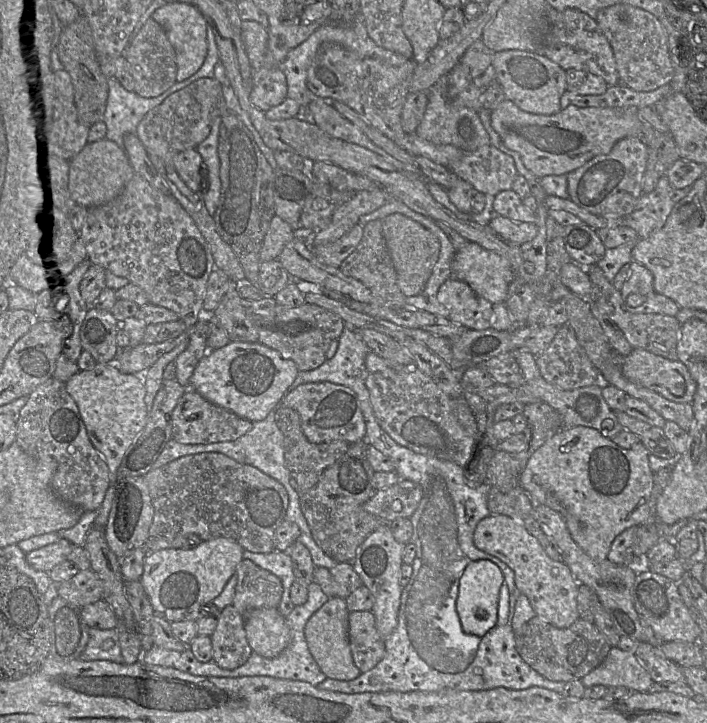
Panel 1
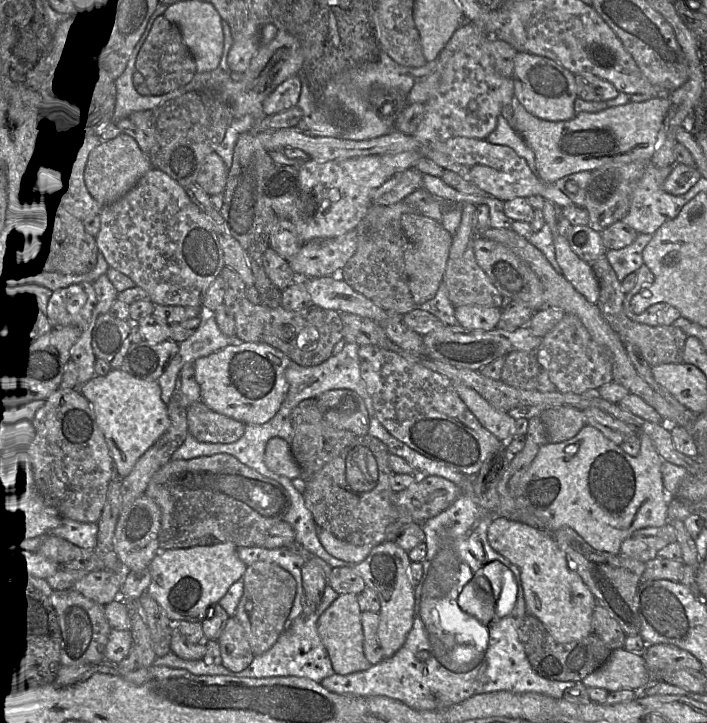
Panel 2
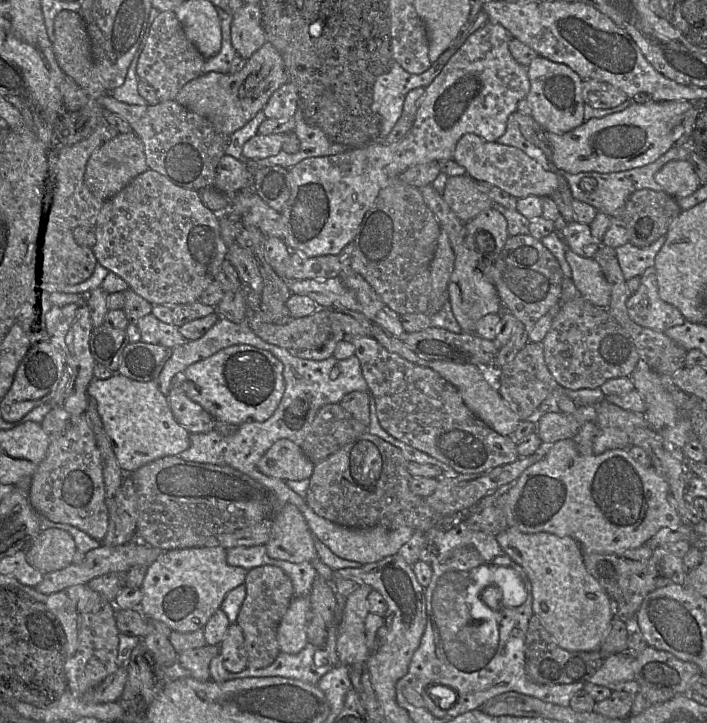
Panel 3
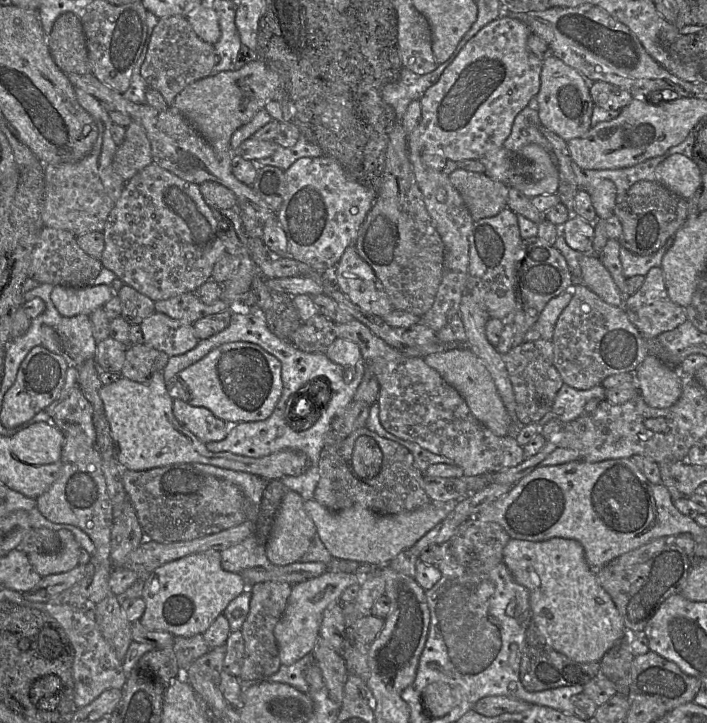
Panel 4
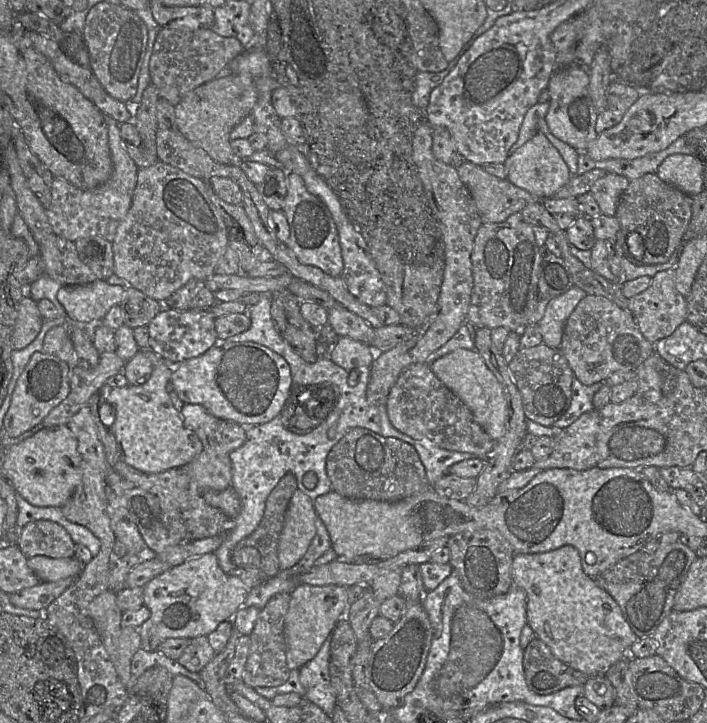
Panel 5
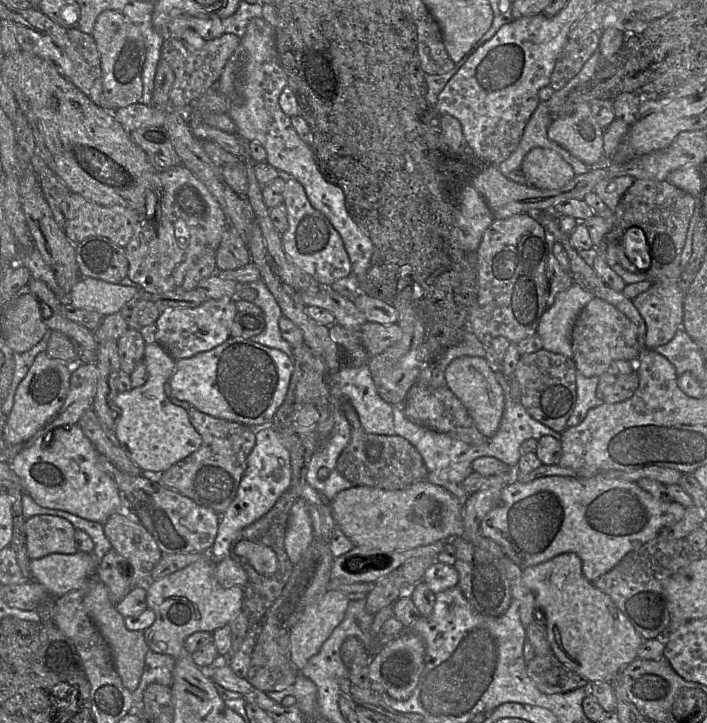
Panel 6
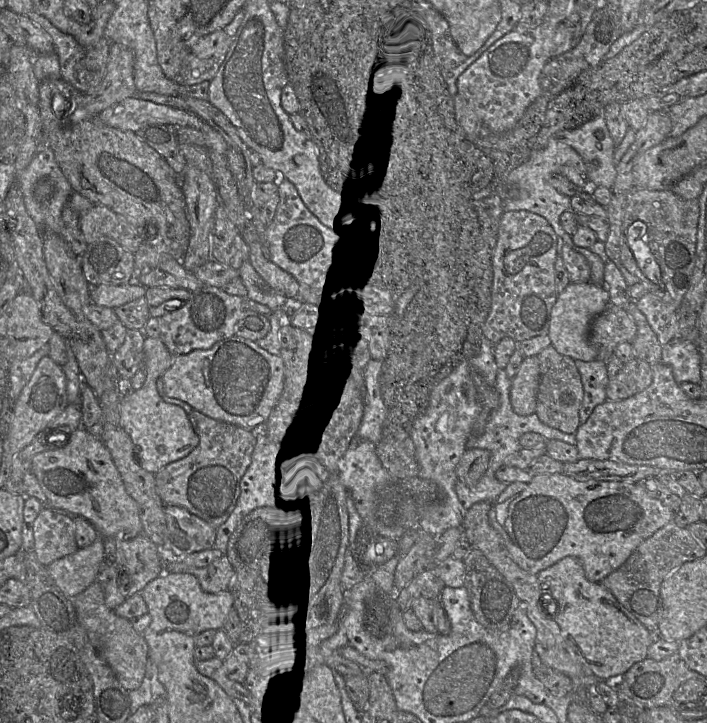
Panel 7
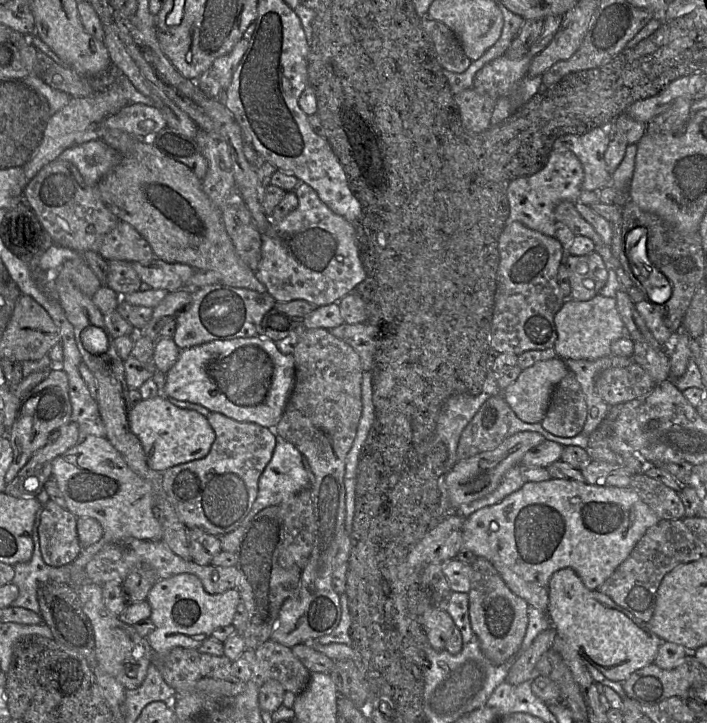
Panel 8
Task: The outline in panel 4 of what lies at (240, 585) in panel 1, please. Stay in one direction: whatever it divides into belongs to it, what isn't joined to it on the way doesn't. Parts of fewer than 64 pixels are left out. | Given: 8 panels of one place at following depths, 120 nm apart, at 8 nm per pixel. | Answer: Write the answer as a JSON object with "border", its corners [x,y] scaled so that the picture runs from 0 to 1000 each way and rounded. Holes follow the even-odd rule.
{"border":[[[392,804],[356,809],[352,848],[339,871],[347,892],[339,941],[371,939],[389,932],[397,923],[388,870],[405,844],[413,812],[409,806]]]}

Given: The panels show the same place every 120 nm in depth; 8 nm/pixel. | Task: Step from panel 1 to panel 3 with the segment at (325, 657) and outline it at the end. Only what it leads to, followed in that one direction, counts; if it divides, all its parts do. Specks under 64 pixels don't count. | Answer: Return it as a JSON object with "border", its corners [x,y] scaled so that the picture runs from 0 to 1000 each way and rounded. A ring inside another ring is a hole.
{"border":[[[519,808],[489,827],[485,851],[477,863],[475,900],[479,917],[496,921],[515,917],[525,903],[518,893],[516,856],[521,848],[519,826],[528,815]]]}

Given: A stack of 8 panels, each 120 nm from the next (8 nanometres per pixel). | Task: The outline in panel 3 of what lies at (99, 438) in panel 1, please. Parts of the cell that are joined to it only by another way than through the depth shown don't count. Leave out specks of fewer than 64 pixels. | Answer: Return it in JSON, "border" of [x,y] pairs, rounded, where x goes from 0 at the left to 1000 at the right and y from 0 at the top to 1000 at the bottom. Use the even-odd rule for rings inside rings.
{"border":[[[165,515],[158,521],[156,521],[153,524],[144,526],[144,524],[134,524],[133,523],[124,534],[123,545],[124,545],[124,549],[130,549],[132,552],[134,552],[134,555],[137,557],[137,567],[140,570],[143,580],[144,580],[149,596],[154,604],[157,614],[158,614],[165,639],[175,654],[187,654],[188,651],[197,649],[198,646],[209,642],[218,636],[222,636],[225,633],[231,633],[235,631],[252,631],[256,625],[259,625],[267,620],[269,599],[257,588],[255,588],[249,582],[249,580],[240,566],[238,549],[233,548],[228,542],[226,534],[225,534],[225,530],[222,526],[214,526],[211,528],[197,528],[197,527],[191,527],[184,523],[180,523],[178,520],[174,520],[173,517]]]}

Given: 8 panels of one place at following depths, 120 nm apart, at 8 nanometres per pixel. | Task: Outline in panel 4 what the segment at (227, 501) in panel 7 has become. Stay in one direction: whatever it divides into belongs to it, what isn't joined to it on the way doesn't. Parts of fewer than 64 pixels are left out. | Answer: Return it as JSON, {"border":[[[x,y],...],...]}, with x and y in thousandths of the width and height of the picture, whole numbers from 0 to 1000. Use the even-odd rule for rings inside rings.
{"border":[[[252,550],[245,553],[245,573],[256,588],[289,613],[315,609],[327,589],[296,566],[272,562]]]}

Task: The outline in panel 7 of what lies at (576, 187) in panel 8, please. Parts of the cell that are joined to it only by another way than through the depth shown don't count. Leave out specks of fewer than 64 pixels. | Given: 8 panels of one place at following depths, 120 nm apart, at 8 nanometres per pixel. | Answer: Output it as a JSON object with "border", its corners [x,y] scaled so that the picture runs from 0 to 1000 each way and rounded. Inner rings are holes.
{"border":[[[781,189],[769,206],[754,213],[744,224],[727,232],[719,241],[714,254],[706,254],[700,259],[700,267],[704,268],[711,277],[711,292],[748,293],[762,297],[774,306],[786,325],[796,326],[796,322],[799,321],[792,311],[792,300],[798,295],[808,293],[806,272],[791,267],[777,253],[778,245],[784,241],[791,241],[791,232],[795,230],[808,230],[820,242],[829,243],[829,230],[816,210],[806,202],[789,196]]]}

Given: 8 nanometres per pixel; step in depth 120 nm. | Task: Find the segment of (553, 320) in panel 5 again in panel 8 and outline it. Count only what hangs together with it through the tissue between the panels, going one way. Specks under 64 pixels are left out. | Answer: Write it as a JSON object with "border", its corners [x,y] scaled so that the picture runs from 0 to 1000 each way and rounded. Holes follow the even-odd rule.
{"border":[[[843,408],[832,416],[803,412],[784,438],[788,469],[782,479],[793,497],[843,498],[864,491],[864,477],[876,467],[887,466],[888,458],[873,429],[868,412]]]}

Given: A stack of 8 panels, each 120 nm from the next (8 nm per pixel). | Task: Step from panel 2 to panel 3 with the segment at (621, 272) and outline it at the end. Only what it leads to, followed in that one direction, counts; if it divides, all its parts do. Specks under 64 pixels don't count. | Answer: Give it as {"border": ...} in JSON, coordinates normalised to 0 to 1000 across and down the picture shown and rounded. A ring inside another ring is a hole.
{"border":[[[938,325],[917,342],[904,343],[890,335],[873,342],[870,347],[883,386],[888,389],[898,382],[907,383],[915,371],[924,369],[941,333],[942,326]]]}

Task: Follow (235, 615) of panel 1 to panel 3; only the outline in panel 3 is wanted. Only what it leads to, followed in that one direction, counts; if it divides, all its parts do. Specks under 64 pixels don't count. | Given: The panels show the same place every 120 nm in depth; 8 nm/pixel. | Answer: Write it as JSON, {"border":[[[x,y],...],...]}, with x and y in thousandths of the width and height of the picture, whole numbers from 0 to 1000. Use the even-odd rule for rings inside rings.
{"border":[[[325,863],[310,896],[315,921],[322,929],[338,931],[349,924],[347,882],[338,864]]]}

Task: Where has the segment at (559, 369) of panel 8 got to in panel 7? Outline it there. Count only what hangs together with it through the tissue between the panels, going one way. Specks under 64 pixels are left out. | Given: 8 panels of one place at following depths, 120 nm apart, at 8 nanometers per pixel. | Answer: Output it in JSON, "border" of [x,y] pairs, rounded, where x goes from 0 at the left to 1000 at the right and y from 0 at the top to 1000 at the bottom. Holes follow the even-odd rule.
{"border":[[[761,494],[741,495],[731,517],[723,526],[721,535],[721,557],[731,574],[747,575],[757,571],[762,530]]]}

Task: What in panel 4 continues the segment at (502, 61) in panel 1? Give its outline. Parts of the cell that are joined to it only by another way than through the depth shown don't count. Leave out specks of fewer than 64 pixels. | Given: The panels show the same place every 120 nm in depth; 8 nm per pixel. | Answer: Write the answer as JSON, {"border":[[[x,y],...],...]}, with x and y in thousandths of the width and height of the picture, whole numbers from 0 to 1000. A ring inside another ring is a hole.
{"border":[[[779,77],[768,84],[764,124],[757,133],[765,172],[799,195],[826,188],[837,176],[840,142],[833,127],[835,113],[837,112],[830,112],[818,98],[791,80]]]}

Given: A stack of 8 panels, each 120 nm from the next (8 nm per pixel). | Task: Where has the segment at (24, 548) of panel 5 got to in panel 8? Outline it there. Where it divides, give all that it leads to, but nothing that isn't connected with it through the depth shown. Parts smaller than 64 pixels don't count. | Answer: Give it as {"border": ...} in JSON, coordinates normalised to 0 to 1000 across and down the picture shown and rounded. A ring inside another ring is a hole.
{"border":[[[72,690],[61,697],[54,741],[57,763],[66,781],[98,781],[113,766],[109,716],[95,703]]]}

